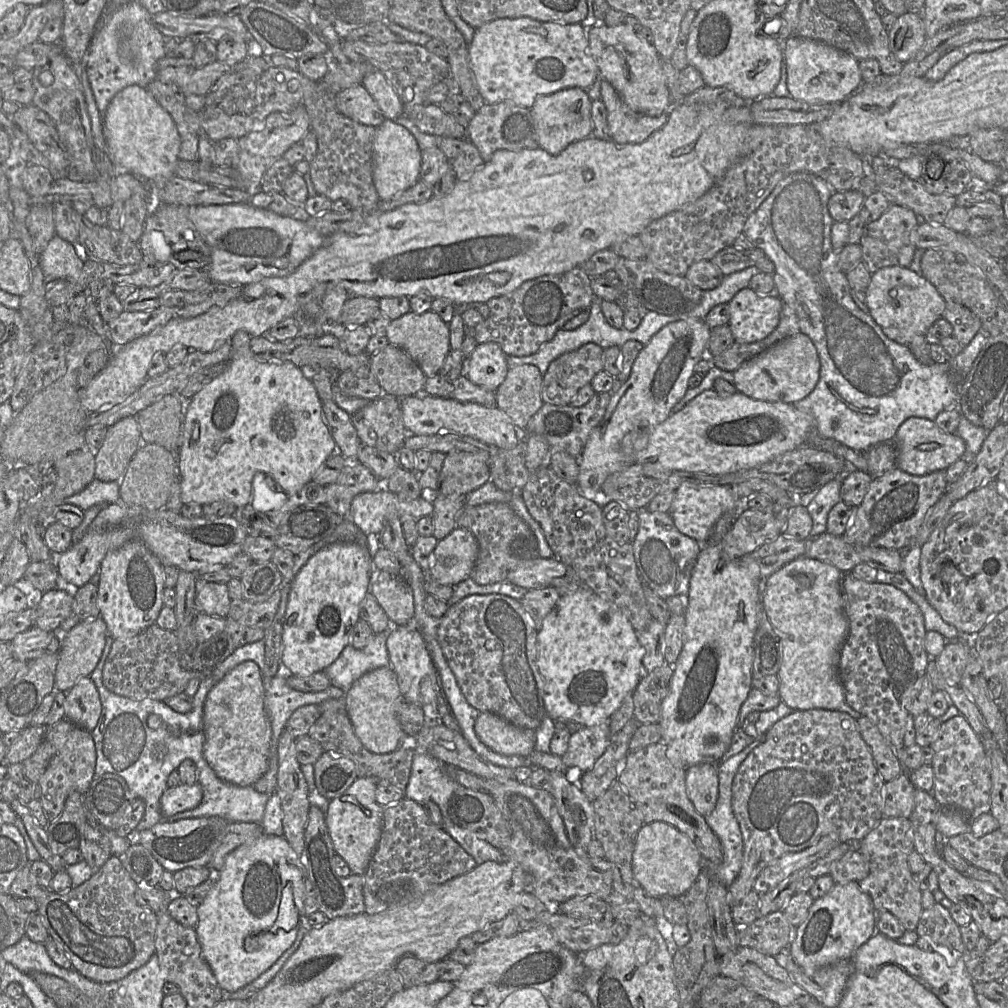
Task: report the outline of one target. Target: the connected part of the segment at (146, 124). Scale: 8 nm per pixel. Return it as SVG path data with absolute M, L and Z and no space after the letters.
M130 85L118 92L102 121L108 155L116 171L126 171L146 181L167 180L175 175L182 137L171 115L146 88Z

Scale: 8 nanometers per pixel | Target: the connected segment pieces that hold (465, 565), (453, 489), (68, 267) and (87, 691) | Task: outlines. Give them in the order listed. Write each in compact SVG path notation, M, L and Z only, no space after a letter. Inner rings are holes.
M456 527L438 541L433 565L426 574L441 584L457 585L471 576L478 552L479 546L474 535L465 528Z
M448 452L439 477L438 492L445 495L467 495L490 481L490 470L484 455Z
M55 235L39 256L39 267L47 281L56 279L78 279L84 266L71 244Z
M82 677L66 692L65 717L74 724L93 731L102 712L99 692L92 679Z

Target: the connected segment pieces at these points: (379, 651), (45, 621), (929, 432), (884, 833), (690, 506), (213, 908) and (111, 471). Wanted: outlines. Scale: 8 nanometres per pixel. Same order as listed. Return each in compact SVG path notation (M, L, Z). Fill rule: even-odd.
M389 630L375 634L362 649L345 646L338 658L323 670L331 685L346 692L365 673L381 667L390 667L386 645L388 633Z
M55 588L42 593L34 626L48 632L59 632L60 624L73 613L73 600L70 589Z
M910 417L899 426L893 444L896 448L896 466L916 476L945 470L963 458L966 451L966 444L960 436L955 433L945 433L934 421L919 417Z
M883 817L856 846L869 865L868 876L859 881L858 885L870 895L876 912L890 912L906 930L914 931L923 908L922 891L908 865L908 856L915 850L910 818Z
M683 482L674 493L668 513L679 532L700 544L705 544L710 541L712 530L722 516L733 515L736 519L743 510L748 508L745 500L733 493L731 485Z
M263 834L226 858L211 890L198 905L195 926L203 958L224 993L257 979L294 943L305 917L304 873L292 863L284 836Z
M136 416L125 417L109 427L101 448L95 454L95 478L103 482L120 481L141 444L142 438Z

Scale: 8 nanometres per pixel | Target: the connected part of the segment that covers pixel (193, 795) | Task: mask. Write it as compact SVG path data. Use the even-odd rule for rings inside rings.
M198 783L168 787L160 798L162 818L197 807L201 803L202 798L203 790Z

